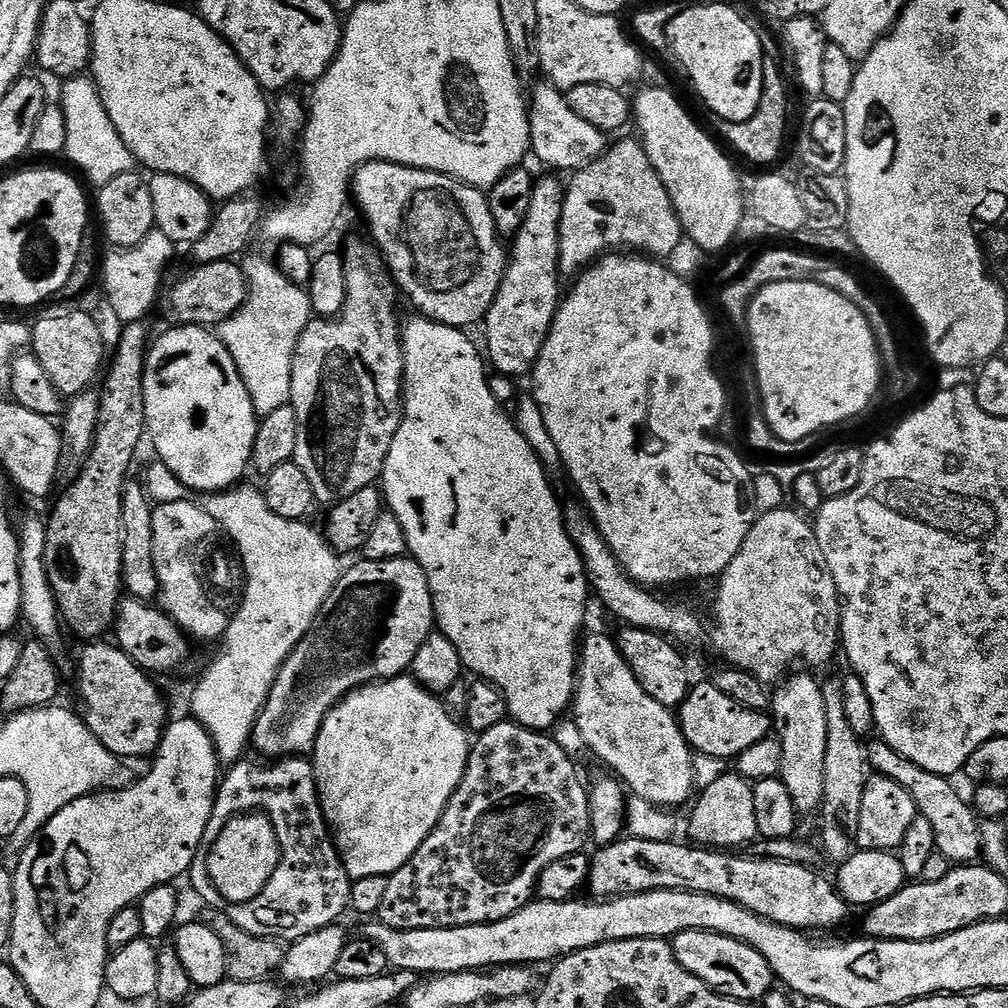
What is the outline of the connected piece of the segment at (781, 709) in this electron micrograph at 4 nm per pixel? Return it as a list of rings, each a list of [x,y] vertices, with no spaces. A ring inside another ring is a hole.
[[[789,675],[772,696],[770,720],[780,746],[778,779],[785,784],[797,813],[804,814],[817,807],[824,798],[824,767],[826,766],[826,702],[821,681],[812,676]]]

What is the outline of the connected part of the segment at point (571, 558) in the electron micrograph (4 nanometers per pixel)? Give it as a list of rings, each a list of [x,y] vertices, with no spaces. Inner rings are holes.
[[[419,314],[413,315],[413,320],[408,325],[403,325],[402,328],[402,347],[404,349],[404,390],[402,393],[402,415],[400,417],[400,425],[394,434],[394,442],[390,446],[390,454],[384,463],[384,474],[382,477],[382,496],[386,501],[387,511],[393,512],[398,518],[398,522],[402,522],[402,530],[406,530],[406,542],[408,543],[408,550],[411,559],[418,562],[418,566],[422,566],[422,570],[426,574],[426,582],[430,586],[430,594],[432,595],[432,610],[434,613],[434,624],[439,633],[444,635],[454,644],[455,650],[458,652],[458,658],[461,659],[463,667],[468,668],[473,673],[473,677],[481,680],[487,680],[488,683],[494,685],[497,690],[504,695],[504,702],[508,707],[508,716],[511,717],[515,723],[520,724],[523,728],[534,728],[537,730],[548,730],[548,727],[559,718],[560,715],[569,711],[572,703],[572,693],[576,687],[576,662],[578,659],[578,637],[581,635],[580,627],[584,624],[584,615],[588,612],[588,600],[590,601],[590,589],[588,587],[588,575],[584,572],[584,563],[578,554],[578,550],[574,546],[574,542],[568,536],[568,529],[564,527],[564,513],[562,511],[562,504],[556,501],[556,496],[552,493],[552,484],[548,481],[548,476],[544,473],[544,468],[540,465],[540,460],[536,457],[534,449],[528,445],[528,440],[522,433],[516,429],[516,424],[507,416],[505,409],[501,404],[496,401],[494,394],[490,394],[490,386],[488,385],[489,373],[484,372],[486,369],[486,360],[480,352],[476,349],[474,341],[468,337],[467,331],[451,328],[445,324],[440,324],[436,320],[427,319]]]

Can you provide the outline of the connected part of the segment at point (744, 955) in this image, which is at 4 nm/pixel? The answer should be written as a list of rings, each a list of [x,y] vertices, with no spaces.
[[[682,930],[677,936],[671,937],[670,943],[678,966],[694,974],[694,978],[706,982],[706,986],[719,996],[745,1002],[763,1001],[773,991],[774,977],[770,966],[764,961],[762,954],[758,954],[758,950],[754,950],[754,946],[746,942],[717,932]]]

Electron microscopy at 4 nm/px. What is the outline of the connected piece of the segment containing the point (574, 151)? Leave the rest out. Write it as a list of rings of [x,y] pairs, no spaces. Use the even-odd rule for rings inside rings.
[[[541,82],[530,92],[530,107],[528,108],[528,125],[532,146],[531,155],[537,156],[544,164],[552,168],[561,168],[565,174],[577,168],[584,168],[597,160],[606,147],[605,133],[599,132],[586,118],[578,118],[574,110],[570,110],[568,97],[561,89],[547,82]]]

